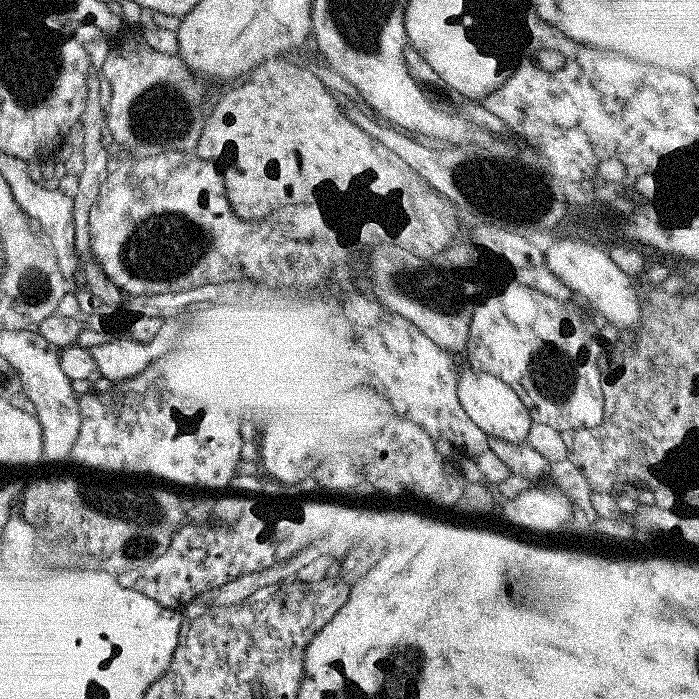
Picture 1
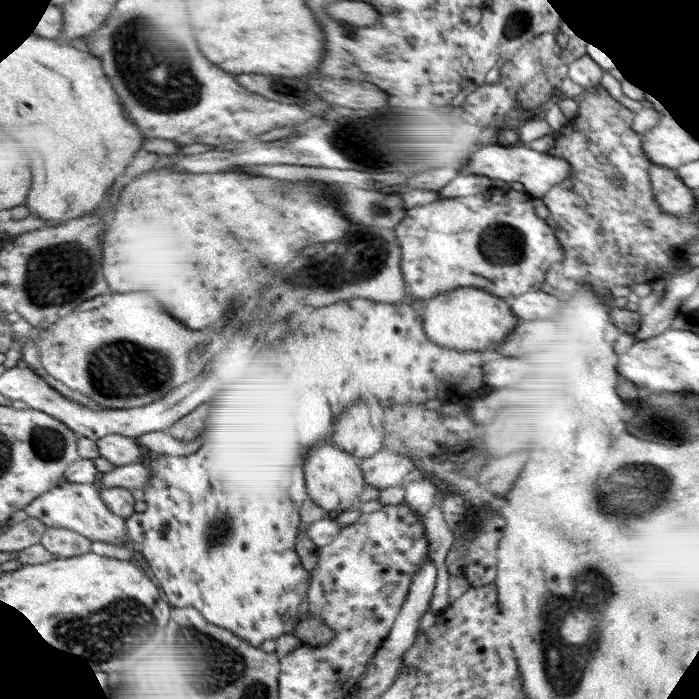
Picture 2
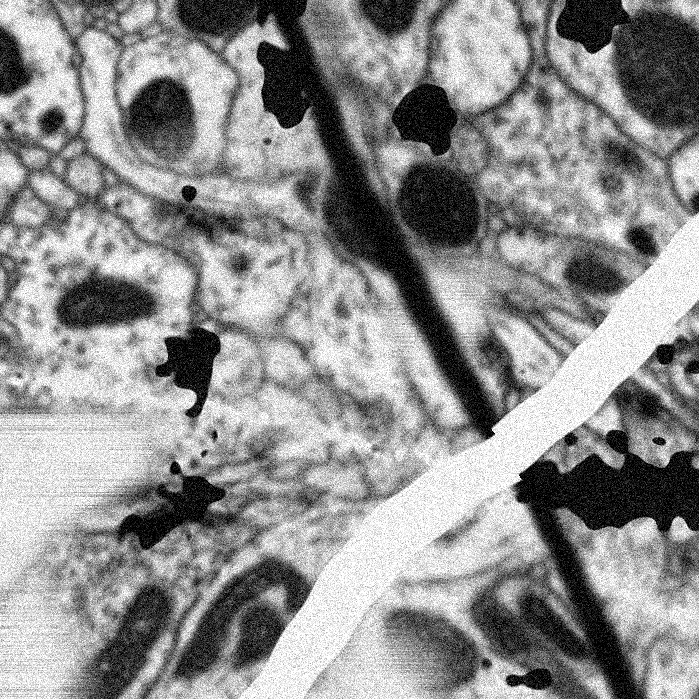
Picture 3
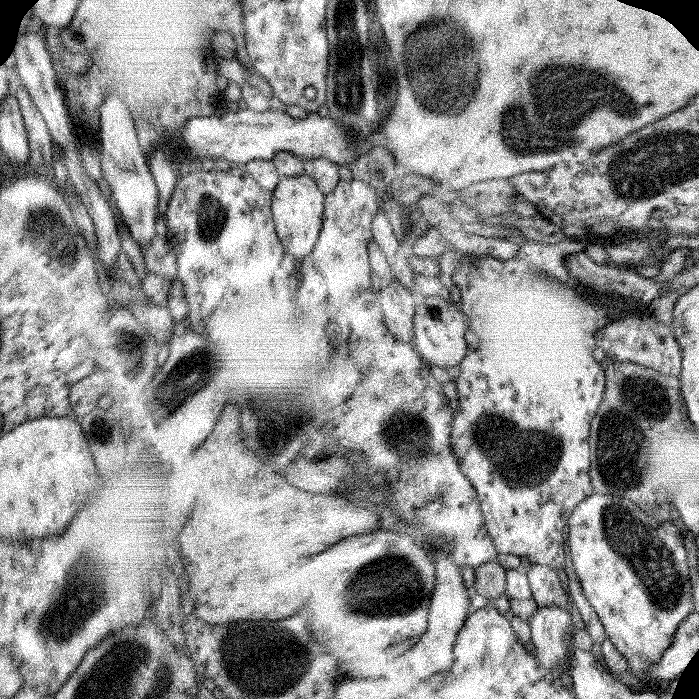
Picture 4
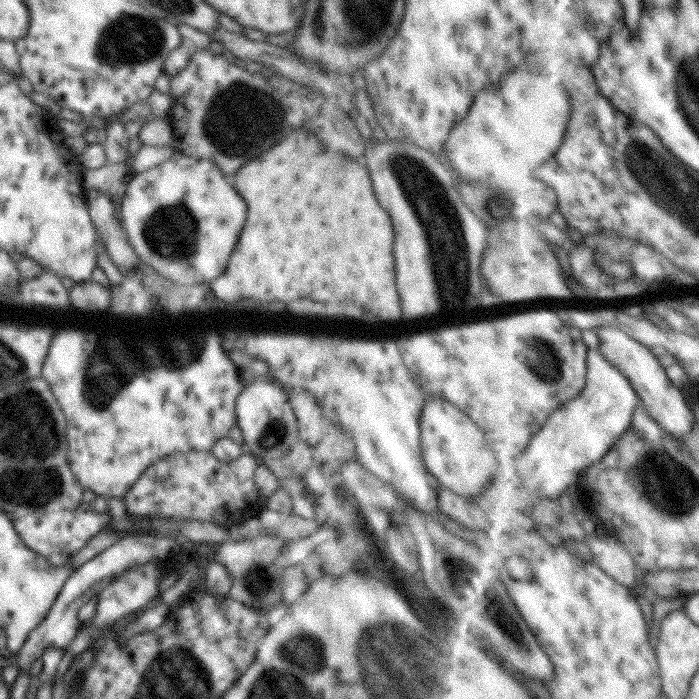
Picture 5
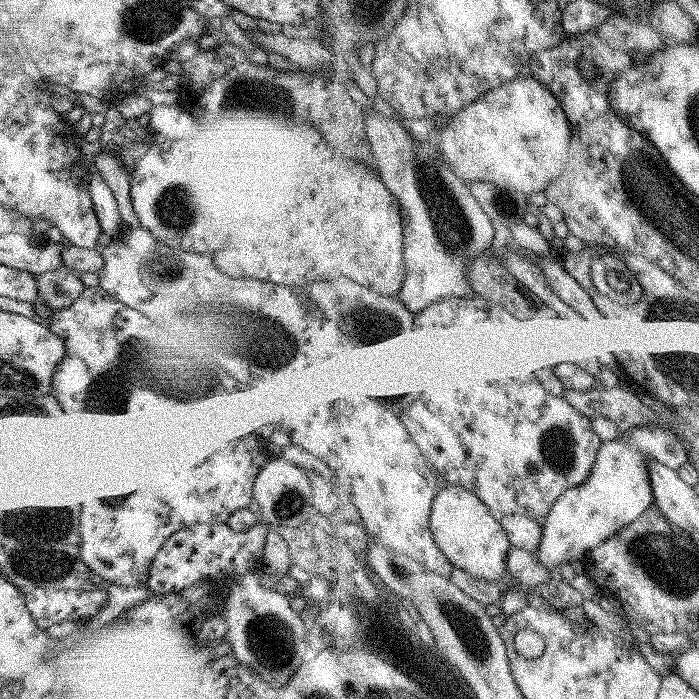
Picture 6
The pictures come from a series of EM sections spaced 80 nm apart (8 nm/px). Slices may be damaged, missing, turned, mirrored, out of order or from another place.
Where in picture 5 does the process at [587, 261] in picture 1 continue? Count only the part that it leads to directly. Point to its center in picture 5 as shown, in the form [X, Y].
[671, 407]

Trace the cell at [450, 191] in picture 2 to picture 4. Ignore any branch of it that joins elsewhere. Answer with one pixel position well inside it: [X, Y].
[158, 254]

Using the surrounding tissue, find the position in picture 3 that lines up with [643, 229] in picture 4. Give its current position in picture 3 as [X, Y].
[120, 570]

